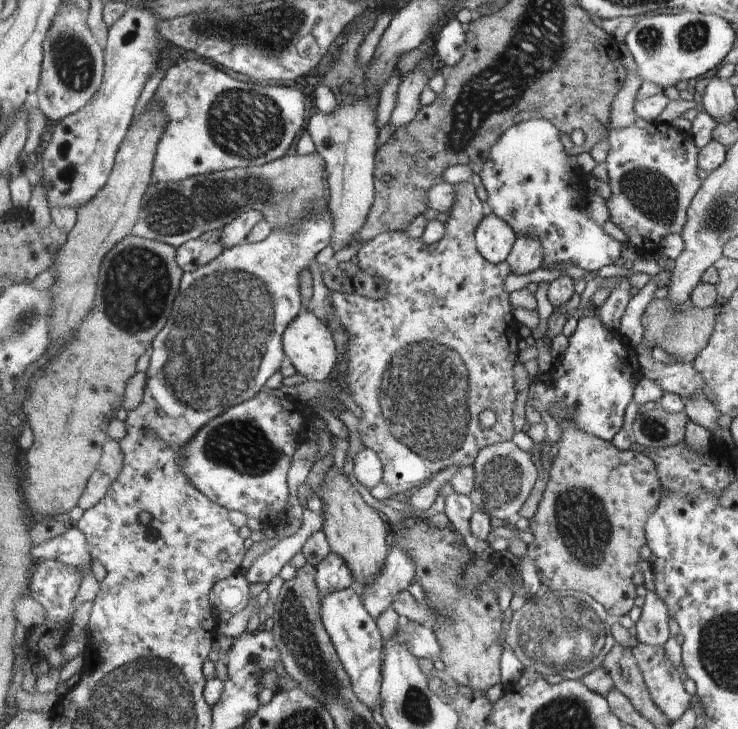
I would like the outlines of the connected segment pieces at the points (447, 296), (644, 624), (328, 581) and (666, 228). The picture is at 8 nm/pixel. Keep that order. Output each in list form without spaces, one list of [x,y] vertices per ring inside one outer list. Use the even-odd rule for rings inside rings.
[[[472,183],[456,184],[458,199],[454,206],[456,212],[446,222],[446,235],[438,242],[428,245],[423,239],[412,237],[407,231],[389,231],[381,233],[366,243],[359,250],[357,258],[360,267],[376,277],[380,277],[387,283],[386,293],[382,299],[372,299],[363,296],[361,293],[345,293],[330,291],[330,298],[333,301],[334,315],[341,319],[341,322],[348,330],[349,350],[348,372],[343,380],[352,392],[355,402],[362,410],[359,421],[359,437],[367,449],[373,449],[379,455],[383,463],[384,480],[393,491],[393,494],[419,488],[427,480],[439,474],[447,467],[473,467],[477,456],[483,448],[502,442],[511,441],[515,436],[516,428],[514,423],[513,408],[517,400],[515,390],[515,364],[519,358],[519,340],[521,338],[520,323],[513,316],[513,304],[509,300],[509,292],[505,288],[505,280],[509,274],[513,274],[511,265],[507,261],[495,264],[479,252],[476,244],[476,230],[488,213],[487,203],[479,200],[477,190]],[[487,408],[493,409],[500,420],[495,426],[495,431],[487,430],[480,421],[480,414]]]
[[[649,591],[645,596],[642,614],[635,626],[639,642],[663,646],[671,638],[671,616],[667,603],[655,591]]]
[[[331,553],[317,567],[316,581],[321,598],[327,593],[357,587],[356,576],[350,564],[339,553]]]
[[[652,122],[647,128],[623,127],[612,129],[609,134],[609,151],[605,160],[611,196],[606,201],[609,219],[629,238],[628,242],[640,255],[657,258],[661,253],[662,240],[670,234],[681,235],[686,227],[689,208],[702,187],[699,174],[698,154],[693,135],[676,129],[673,124]]]

